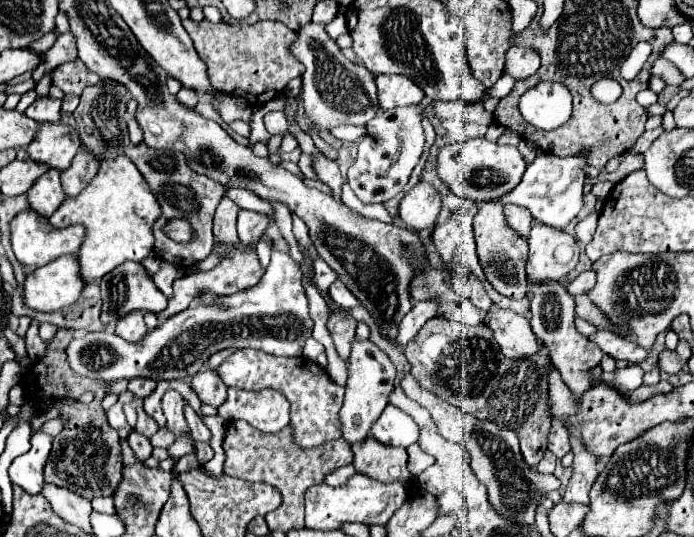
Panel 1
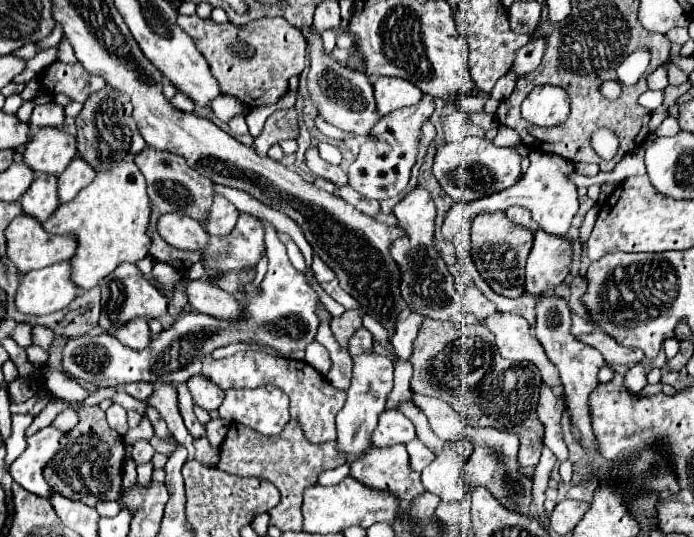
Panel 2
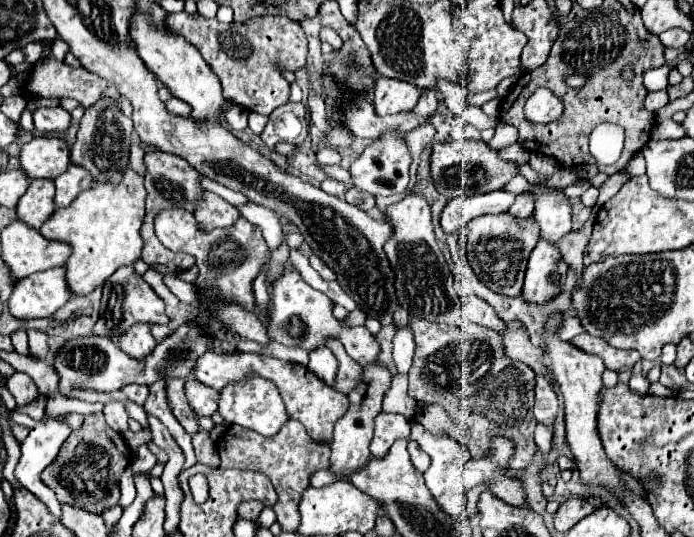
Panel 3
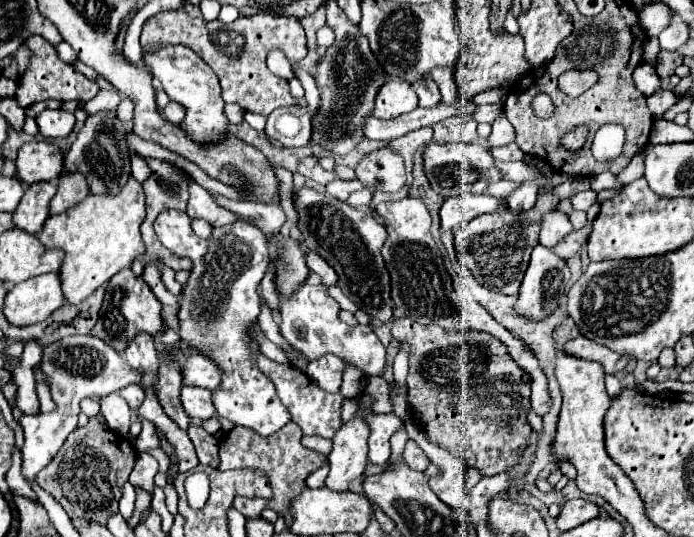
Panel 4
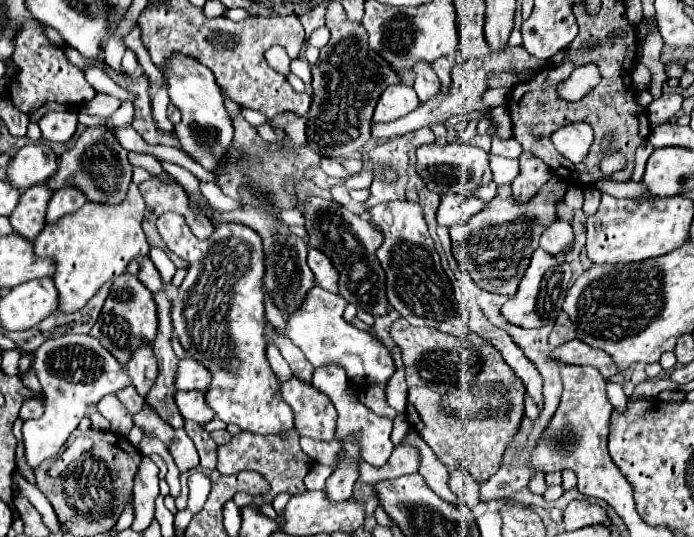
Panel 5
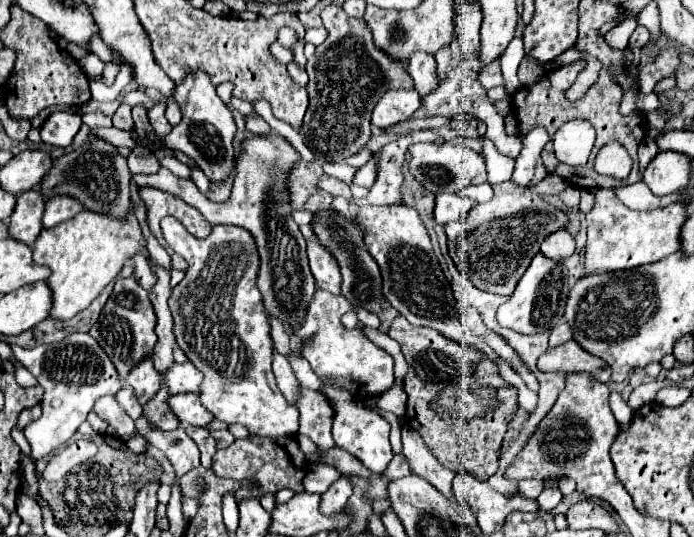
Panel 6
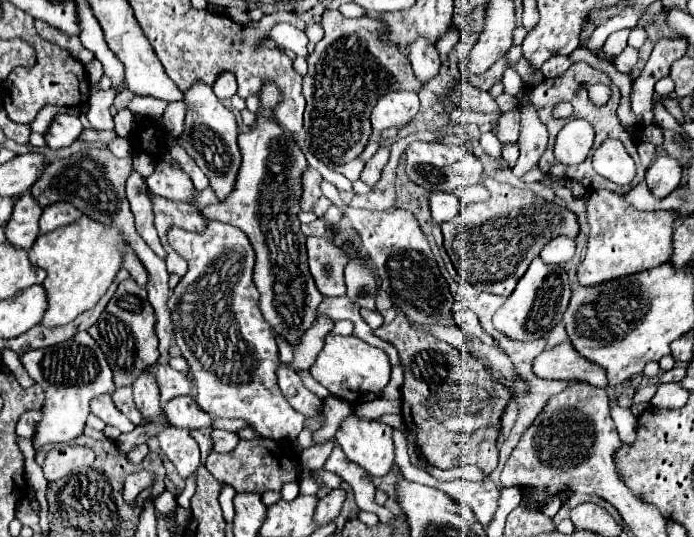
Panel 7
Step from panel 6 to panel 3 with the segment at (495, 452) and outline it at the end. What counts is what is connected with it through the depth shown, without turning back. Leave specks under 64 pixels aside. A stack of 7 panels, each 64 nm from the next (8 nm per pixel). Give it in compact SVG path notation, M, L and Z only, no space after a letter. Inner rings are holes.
M410 318L408 326L414 330L416 342L414 364L408 372L408 394L414 400L442 404L456 422L456 430L448 432L448 436L466 446L472 458L480 458L488 452L488 436L502 434L516 444L516 454L508 468L520 470L532 464L536 454L534 430L538 424L532 414L536 386L534 370L522 362L508 360L502 352L498 334L490 328L474 324L472 340L462 334L458 326L436 324L422 318Z

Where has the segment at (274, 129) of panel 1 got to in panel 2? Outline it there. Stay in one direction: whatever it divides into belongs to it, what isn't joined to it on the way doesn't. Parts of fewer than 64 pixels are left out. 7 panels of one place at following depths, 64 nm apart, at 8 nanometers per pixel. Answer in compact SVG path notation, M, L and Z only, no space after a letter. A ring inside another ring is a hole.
M294 108L290 110L278 110L272 116L268 116L262 134L254 140L254 150L258 156L264 156L268 148L276 142L282 142L286 138L298 138L298 114Z

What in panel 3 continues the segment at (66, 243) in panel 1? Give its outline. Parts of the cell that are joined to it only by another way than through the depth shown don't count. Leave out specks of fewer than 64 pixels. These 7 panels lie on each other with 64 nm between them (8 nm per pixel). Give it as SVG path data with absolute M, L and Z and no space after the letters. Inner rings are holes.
M14 220L10 226L4 228L2 232L2 258L10 268L10 274L14 280L26 278L34 272L48 270L54 266L64 266L68 262L68 256L72 254L72 246L60 240L48 240L44 238L36 228L28 226L22 220Z

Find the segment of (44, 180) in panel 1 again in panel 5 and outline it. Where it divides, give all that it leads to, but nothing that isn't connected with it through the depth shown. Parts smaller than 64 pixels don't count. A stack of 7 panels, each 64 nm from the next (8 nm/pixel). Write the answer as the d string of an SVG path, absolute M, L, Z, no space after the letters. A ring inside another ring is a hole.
M36 184L22 192L16 210L10 216L12 228L28 240L34 240L46 224L46 206L52 190L46 184Z

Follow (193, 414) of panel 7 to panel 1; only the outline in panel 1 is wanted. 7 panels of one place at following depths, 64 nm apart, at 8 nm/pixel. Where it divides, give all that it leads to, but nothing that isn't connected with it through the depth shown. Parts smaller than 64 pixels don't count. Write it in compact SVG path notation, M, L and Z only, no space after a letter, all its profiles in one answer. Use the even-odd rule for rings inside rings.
M200 370L192 376L192 388L204 404L218 408L226 400L226 386L214 370Z

